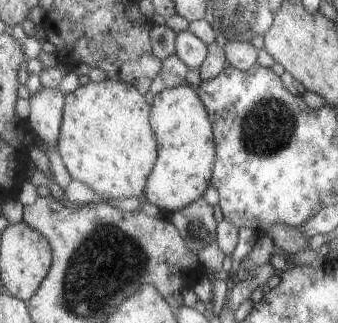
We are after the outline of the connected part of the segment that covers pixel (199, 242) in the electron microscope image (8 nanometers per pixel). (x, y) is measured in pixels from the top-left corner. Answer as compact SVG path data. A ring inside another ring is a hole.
M202 197L191 205L169 214L171 224L183 238L188 250L199 254L207 246L216 242L214 208Z

